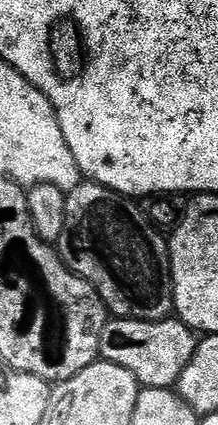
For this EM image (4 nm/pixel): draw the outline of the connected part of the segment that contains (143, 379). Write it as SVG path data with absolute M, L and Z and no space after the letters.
M174 316L161 318L159 322L145 322L135 318L114 318L107 321L102 333L100 354L105 361L120 364L120 368L128 368L128 372L132 372L132 376L136 376L139 387L151 386L168 390L177 387L178 378L184 372L184 368L188 368L198 344L199 339L196 337L195 331L189 330Z

